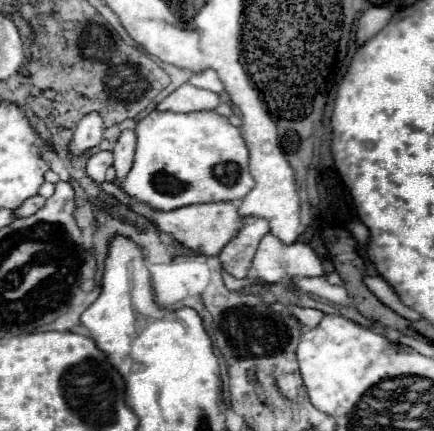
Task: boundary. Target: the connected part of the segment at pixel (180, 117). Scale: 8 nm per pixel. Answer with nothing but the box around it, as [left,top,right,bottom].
[122,111,254,211]

